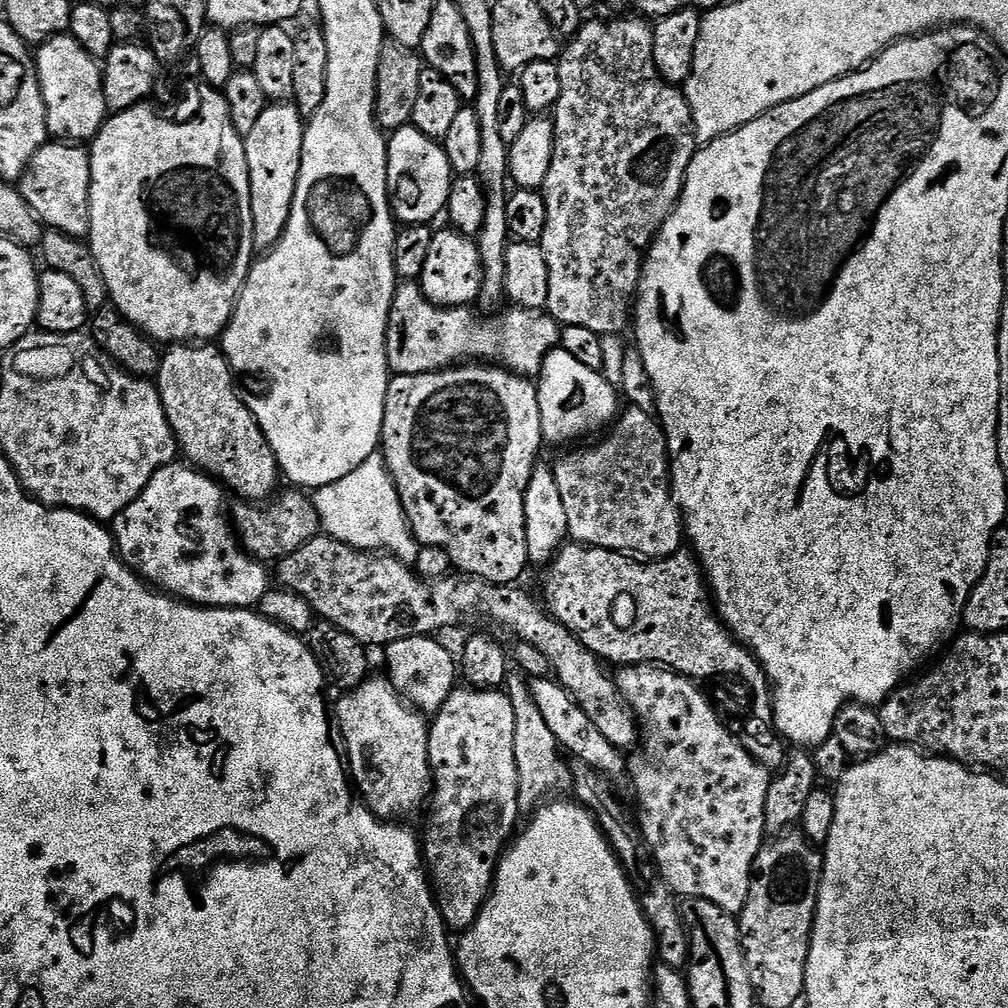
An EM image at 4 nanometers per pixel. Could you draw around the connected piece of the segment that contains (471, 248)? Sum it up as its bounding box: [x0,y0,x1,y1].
[418,226,484,308]

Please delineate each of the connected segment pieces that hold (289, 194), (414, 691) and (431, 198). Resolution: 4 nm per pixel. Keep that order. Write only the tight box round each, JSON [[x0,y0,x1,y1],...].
[[244,102,305,253],[383,636,458,714],[387,128,454,225]]

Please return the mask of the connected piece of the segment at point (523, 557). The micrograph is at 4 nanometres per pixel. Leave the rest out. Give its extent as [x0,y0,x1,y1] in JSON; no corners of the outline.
[379,362,545,585]

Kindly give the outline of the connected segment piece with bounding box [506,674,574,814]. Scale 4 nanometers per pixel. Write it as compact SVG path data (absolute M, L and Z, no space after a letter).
M509 675L506 681L506 695L514 706L514 762L518 765L520 810L521 813L528 814L541 807L549 798L563 797L560 796L563 792L571 793L574 774L572 770L568 770L565 762L560 760L561 746L554 738L554 733L546 726L546 718L542 718L539 713L525 677L517 675Z

